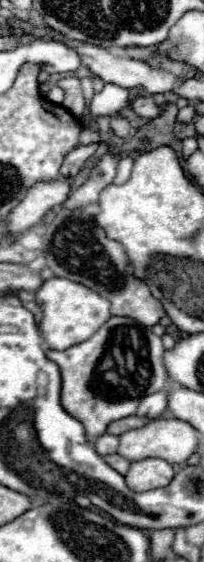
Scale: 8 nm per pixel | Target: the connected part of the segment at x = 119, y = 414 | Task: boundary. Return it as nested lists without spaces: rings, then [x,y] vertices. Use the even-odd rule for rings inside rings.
[[[111,317],[91,339],[65,351],[49,349],[47,357],[61,369],[61,405],[83,423],[87,437],[95,439],[105,433],[111,421],[135,415],[141,397],[165,387],[167,369],[163,365],[163,353],[161,337],[151,329],[129,317]],[[99,371],[103,371],[103,379],[97,379]]]

